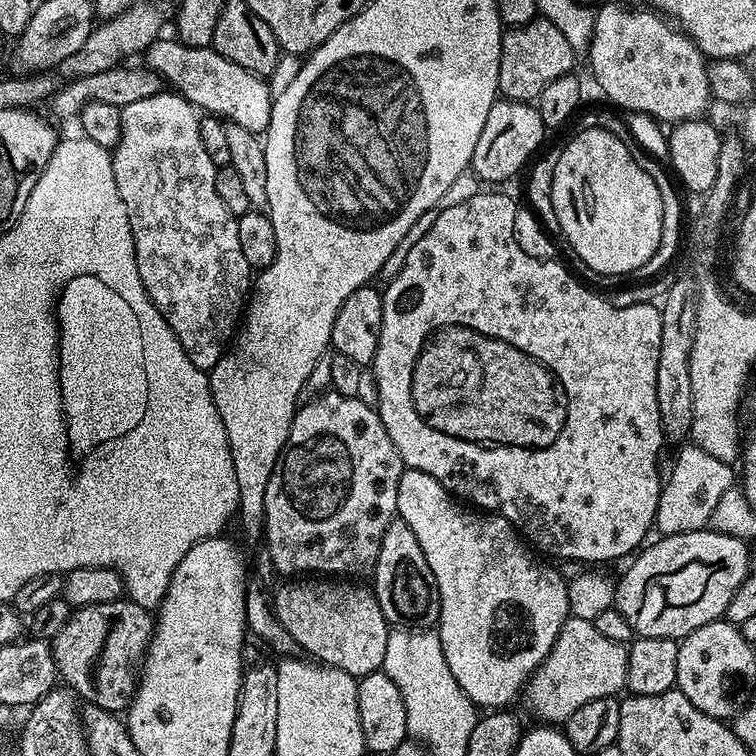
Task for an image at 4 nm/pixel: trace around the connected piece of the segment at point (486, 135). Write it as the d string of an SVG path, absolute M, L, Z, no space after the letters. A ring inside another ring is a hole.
M497 99L496 103L490 106L490 114L486 114L486 126L482 126L478 146L474 146L471 171L475 172L478 179L485 185L503 185L500 184L503 180L508 180L511 176L518 175L520 171L521 173L525 171L529 161L541 151L539 148L544 135L546 135L546 129L540 117L539 107L523 100Z

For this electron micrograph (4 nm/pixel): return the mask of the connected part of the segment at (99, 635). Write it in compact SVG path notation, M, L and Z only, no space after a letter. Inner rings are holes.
M127 598L75 609L66 626L51 641L57 673L85 703L92 703L108 712L121 713L127 709L136 695L140 667L147 655L154 631L153 615Z

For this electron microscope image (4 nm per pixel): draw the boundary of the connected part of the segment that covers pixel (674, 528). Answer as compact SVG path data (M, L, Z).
M693 444L683 445L676 462L661 487L656 511L655 529L661 535L672 535L683 528L705 527L722 494L734 486L733 467Z

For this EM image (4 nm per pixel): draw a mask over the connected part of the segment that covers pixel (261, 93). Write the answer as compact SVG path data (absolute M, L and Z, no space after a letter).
M158 38L147 48L146 64L164 79L165 85L175 89L197 110L203 110L224 122L237 124L257 134L267 132L274 97L265 77L236 65L213 47L195 48L181 44L176 38L164 39Z

